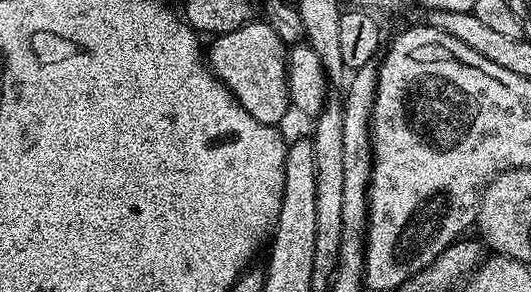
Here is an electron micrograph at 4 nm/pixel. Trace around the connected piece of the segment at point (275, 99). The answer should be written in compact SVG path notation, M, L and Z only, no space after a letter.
M255 20L236 28L236 32L217 35L208 46L208 65L214 75L232 92L232 96L260 124L278 126L286 110L291 109L286 83L286 55L288 47L276 36L265 20Z

